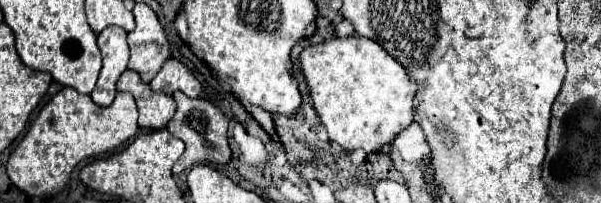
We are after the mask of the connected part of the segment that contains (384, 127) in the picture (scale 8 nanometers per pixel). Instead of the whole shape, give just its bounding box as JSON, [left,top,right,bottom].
[299,36,417,154]

